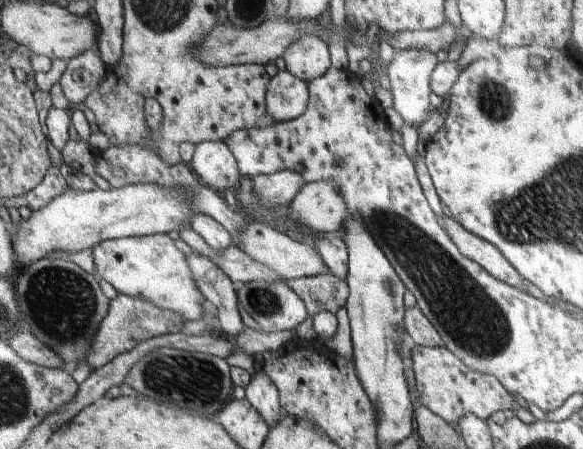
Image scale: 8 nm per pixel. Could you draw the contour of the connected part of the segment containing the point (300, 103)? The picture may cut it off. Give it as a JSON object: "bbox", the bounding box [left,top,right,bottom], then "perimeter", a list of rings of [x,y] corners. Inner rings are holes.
{"bbox":[267,69,309,122],"perimeter":[[[286,69],[271,79],[267,92],[267,113],[275,122],[288,122],[307,111],[309,100],[308,83]]]}

